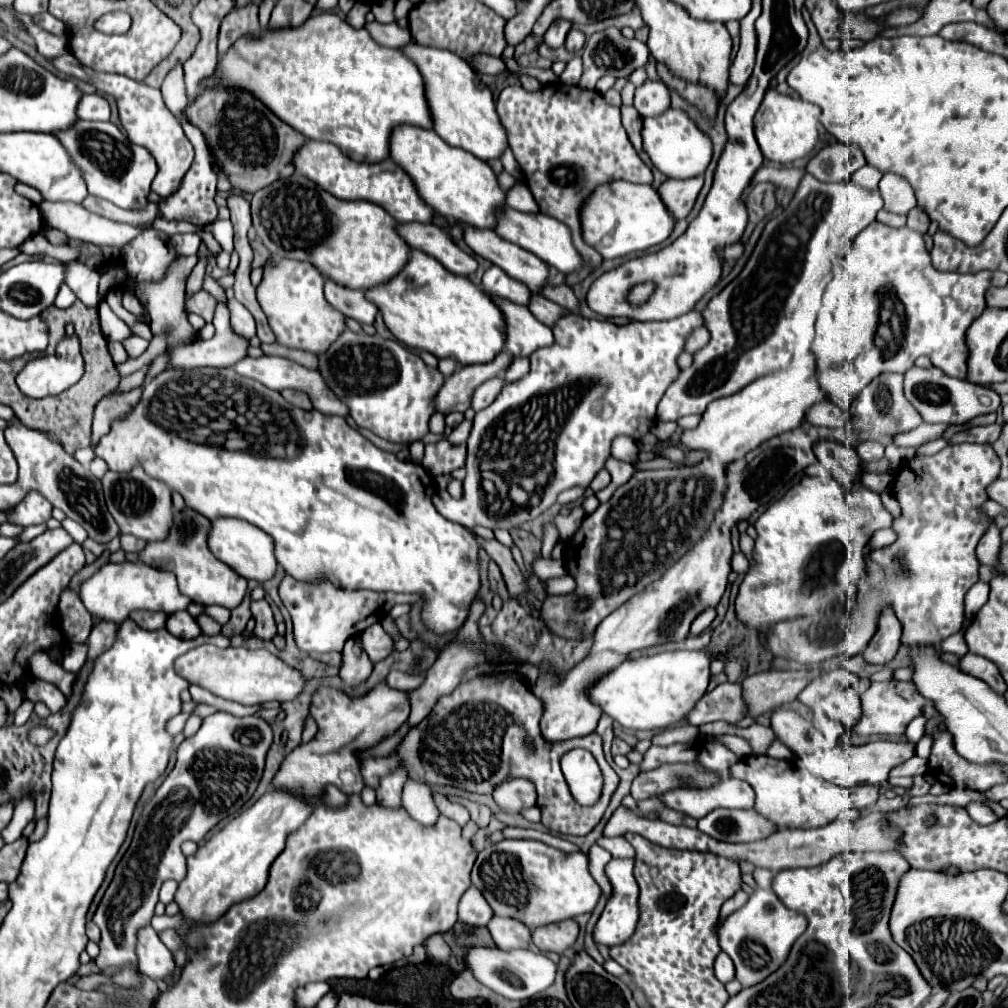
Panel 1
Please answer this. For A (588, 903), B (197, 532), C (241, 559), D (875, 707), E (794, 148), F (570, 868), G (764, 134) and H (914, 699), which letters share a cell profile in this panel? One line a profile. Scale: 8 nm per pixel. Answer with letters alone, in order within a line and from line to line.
A F
B
C
D H
E G

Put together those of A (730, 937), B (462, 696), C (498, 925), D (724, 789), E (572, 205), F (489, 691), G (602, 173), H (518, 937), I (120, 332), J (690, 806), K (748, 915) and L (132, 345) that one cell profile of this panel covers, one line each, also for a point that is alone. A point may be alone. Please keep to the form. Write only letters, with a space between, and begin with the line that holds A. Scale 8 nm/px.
A K
B F
C H
D J
E G
I
L

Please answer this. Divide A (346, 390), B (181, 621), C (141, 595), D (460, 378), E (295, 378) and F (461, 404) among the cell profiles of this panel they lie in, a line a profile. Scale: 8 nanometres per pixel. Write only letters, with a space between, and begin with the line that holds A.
A
B
C
D F
E

